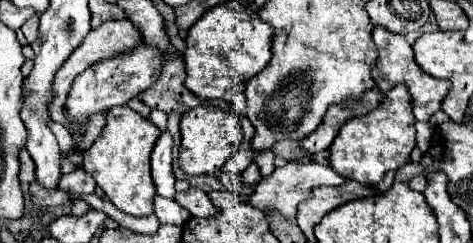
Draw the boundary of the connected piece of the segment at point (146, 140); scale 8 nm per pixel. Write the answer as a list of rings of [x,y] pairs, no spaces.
[[[127,105],[116,106],[107,112],[107,122],[99,138],[91,148],[87,148],[83,158],[83,168],[95,178],[97,186],[107,194],[107,198],[125,214],[149,216],[153,214],[155,184],[151,178],[149,156],[155,140],[159,138],[159,128],[147,118],[139,116]]]

